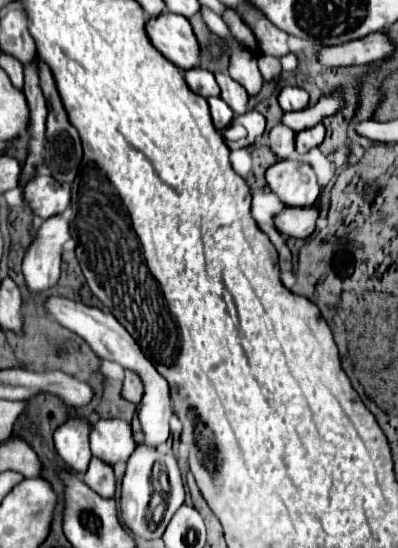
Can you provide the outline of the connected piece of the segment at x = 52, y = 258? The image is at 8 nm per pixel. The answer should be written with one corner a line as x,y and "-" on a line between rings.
54,215
40,225
40,235
26,251
22,273
30,291
40,293
56,285
60,277
60,255
64,243
70,239
68,221
62,215

